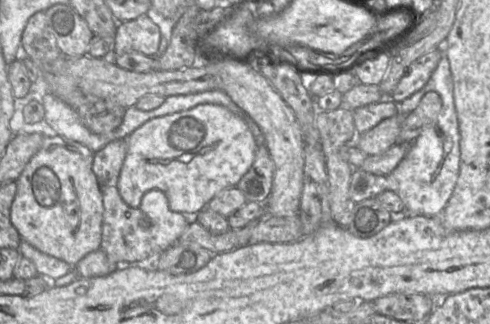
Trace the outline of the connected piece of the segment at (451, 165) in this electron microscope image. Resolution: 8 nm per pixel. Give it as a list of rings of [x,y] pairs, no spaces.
[[[442,47],[441,59],[428,82],[398,104],[398,114],[406,116],[417,108],[423,96],[430,91],[437,92],[442,99],[442,109],[436,122],[421,132],[411,143],[404,159],[386,176],[387,190],[394,191],[404,203],[404,215],[440,217],[457,183],[460,170],[460,131],[453,88],[449,60]]]

